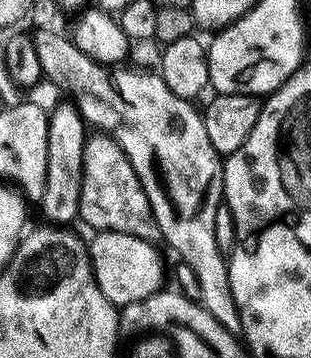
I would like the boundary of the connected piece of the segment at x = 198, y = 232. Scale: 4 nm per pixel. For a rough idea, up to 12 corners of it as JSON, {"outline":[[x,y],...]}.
{"outline":[[34,32],[43,79],[129,157],[198,302],[240,330],[224,160],[163,76]]}

